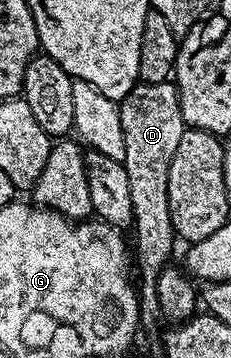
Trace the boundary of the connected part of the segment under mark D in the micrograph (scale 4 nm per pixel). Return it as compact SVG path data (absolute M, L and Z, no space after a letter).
M172 81L151 84L141 82L133 87L133 91L119 104L121 107L121 123L123 124L123 140L127 144L125 153L125 167L127 168L127 181L131 184L131 208L133 209L133 242L137 245L135 250L135 266L141 269L141 278L145 284L156 283L161 271L170 265L173 254L175 235L171 224L171 204L167 196L167 180L171 172L171 160L175 156L175 148L179 139L183 137L186 124L179 108L179 96L176 85Z

